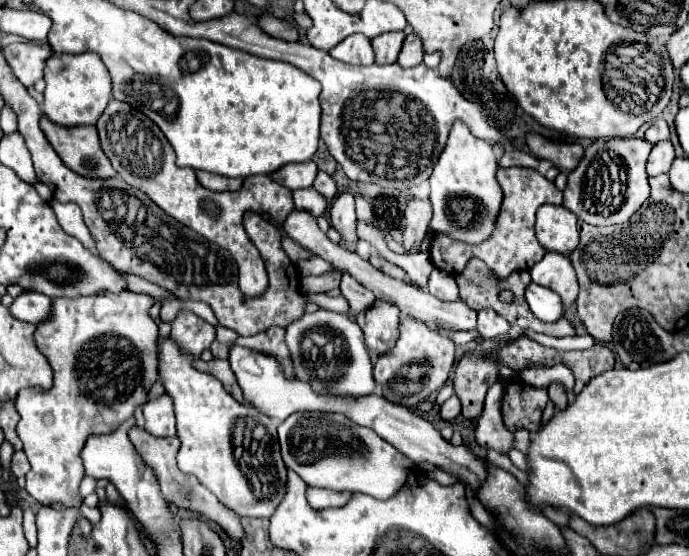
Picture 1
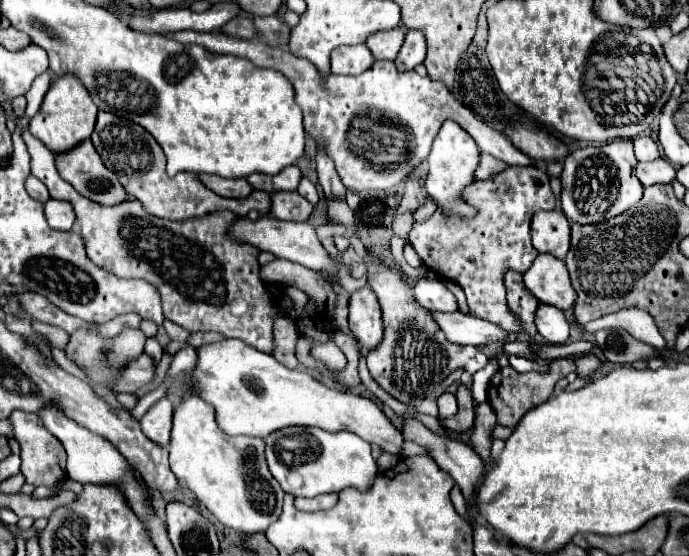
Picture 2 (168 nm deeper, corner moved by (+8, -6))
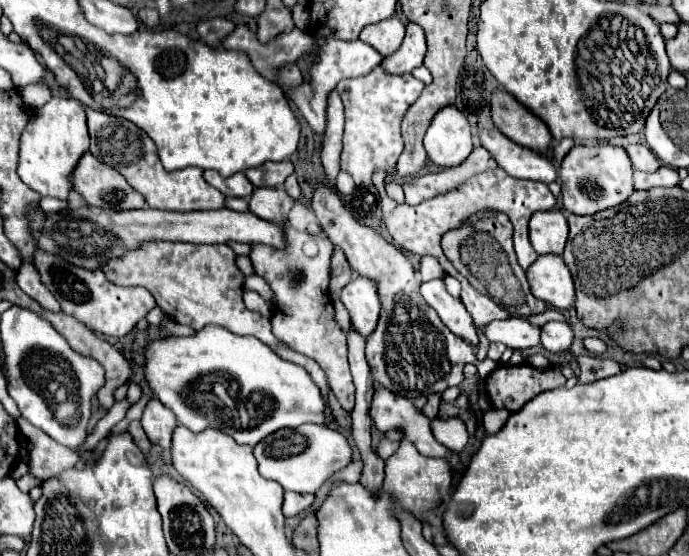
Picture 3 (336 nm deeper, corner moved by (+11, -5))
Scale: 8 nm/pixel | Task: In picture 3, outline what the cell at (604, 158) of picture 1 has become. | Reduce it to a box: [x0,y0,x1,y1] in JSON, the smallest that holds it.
[560,144,634,216]

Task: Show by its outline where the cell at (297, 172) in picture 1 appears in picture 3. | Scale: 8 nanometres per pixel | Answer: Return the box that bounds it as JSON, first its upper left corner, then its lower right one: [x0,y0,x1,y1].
[244,160,294,188]

